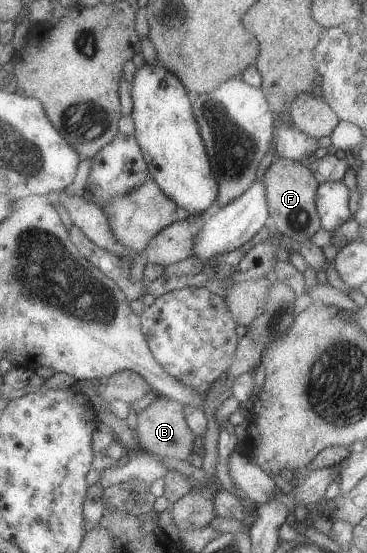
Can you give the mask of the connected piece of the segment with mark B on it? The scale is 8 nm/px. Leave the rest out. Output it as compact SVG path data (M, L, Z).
M156 396L150 405L138 413L138 424L135 430L141 445L141 451L150 452L160 459L165 457L186 461L192 453L192 431L185 422L185 414L181 403L164 396Z

